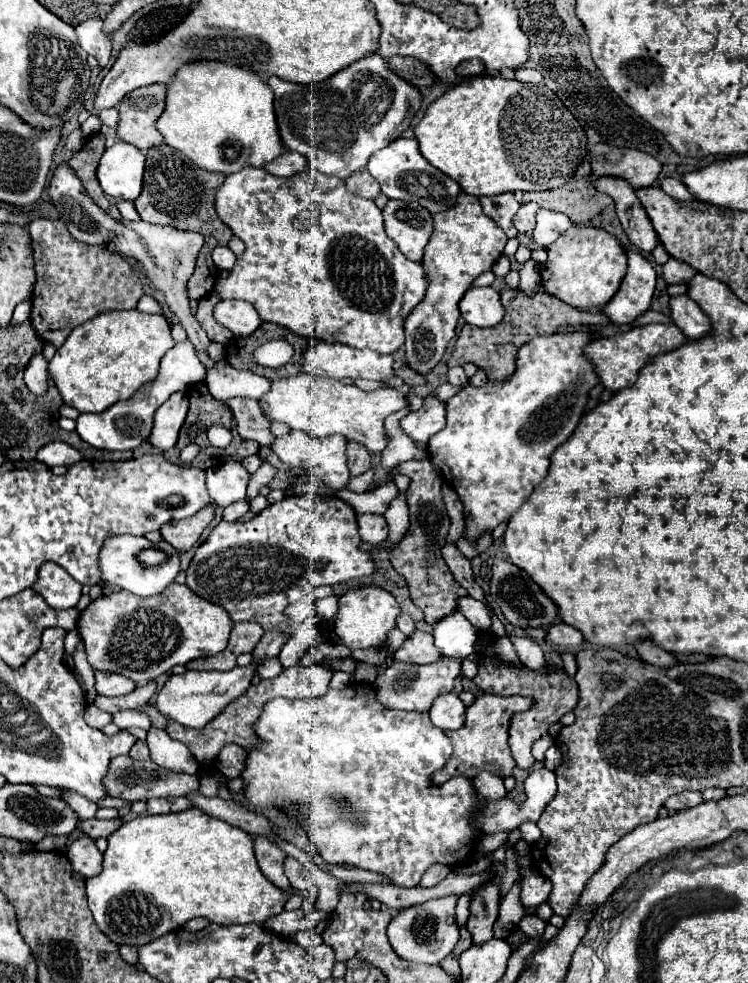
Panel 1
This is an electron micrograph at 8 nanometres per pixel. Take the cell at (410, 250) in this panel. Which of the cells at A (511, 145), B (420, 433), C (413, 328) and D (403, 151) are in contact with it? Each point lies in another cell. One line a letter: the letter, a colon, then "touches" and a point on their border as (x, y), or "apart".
A: apart
B: apart
C: touches (429, 236)
D: touches (412, 201)

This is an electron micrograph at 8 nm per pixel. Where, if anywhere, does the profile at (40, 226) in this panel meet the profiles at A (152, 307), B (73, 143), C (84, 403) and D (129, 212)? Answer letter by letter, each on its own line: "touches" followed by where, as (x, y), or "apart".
A: touches (139, 299)
B: apart
C: touches (91, 318)
D: apart

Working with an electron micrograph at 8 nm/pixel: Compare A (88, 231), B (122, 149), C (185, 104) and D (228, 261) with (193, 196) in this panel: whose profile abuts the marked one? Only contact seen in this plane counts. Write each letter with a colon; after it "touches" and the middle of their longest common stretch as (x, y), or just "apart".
A: touches (182, 230)
B: touches (143, 178)
C: touches (192, 161)
D: touches (212, 253)

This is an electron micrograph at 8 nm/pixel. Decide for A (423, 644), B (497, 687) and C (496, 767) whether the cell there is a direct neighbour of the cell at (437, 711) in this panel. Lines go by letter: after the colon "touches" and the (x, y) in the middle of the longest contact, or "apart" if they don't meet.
A: apart
B: apart
C: touches (463, 722)

